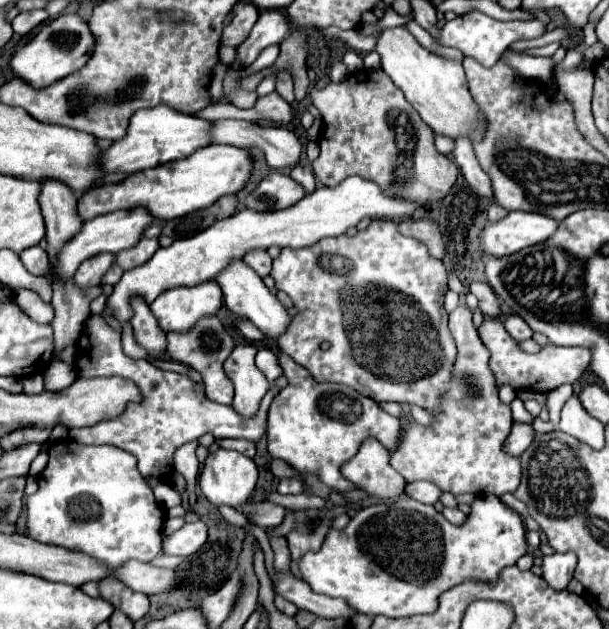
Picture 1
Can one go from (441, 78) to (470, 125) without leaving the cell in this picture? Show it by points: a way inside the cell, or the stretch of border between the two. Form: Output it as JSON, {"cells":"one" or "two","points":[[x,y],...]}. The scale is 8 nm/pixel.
{"cells":"one","points":[[456,103]]}

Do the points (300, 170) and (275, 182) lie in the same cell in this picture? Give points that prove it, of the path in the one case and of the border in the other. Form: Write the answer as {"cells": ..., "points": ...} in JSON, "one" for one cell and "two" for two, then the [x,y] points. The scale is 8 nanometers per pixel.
{"cells":"two","points":[[289,174],[289,176],[294,181],[297,181],[300,185],[302,185],[302,187],[304,187],[305,192],[307,193]]}

